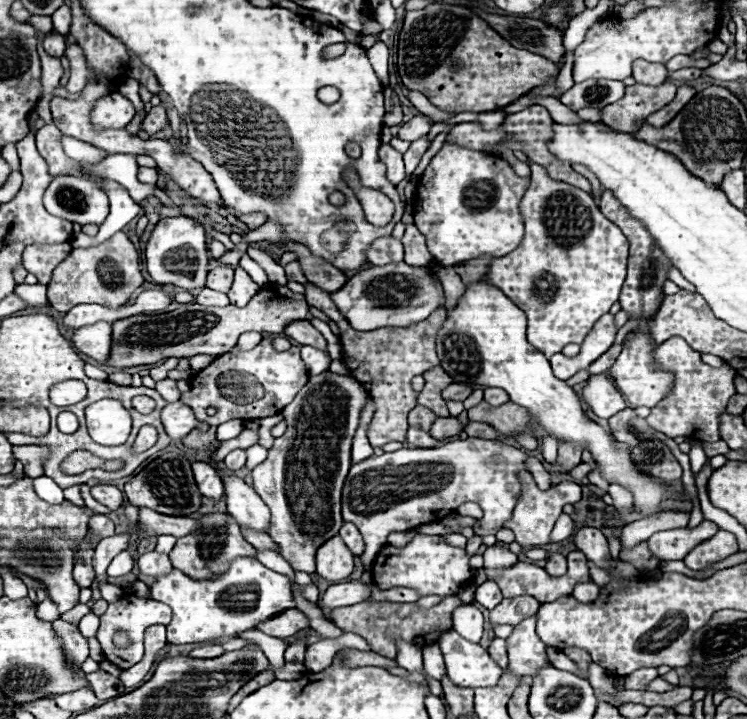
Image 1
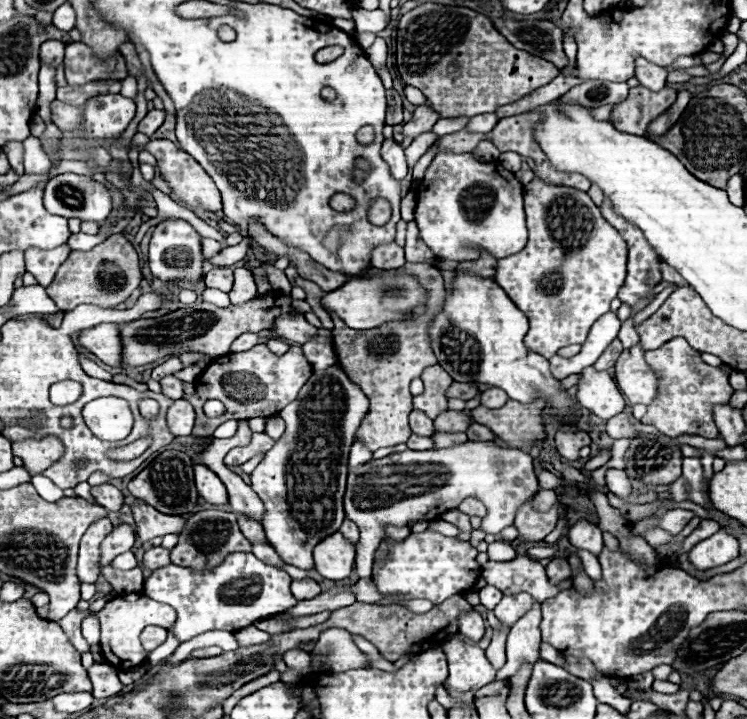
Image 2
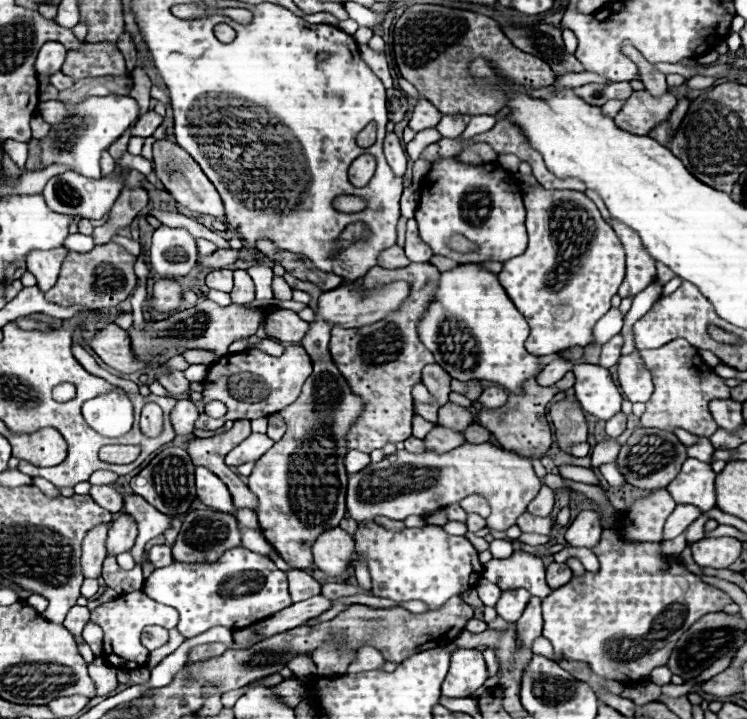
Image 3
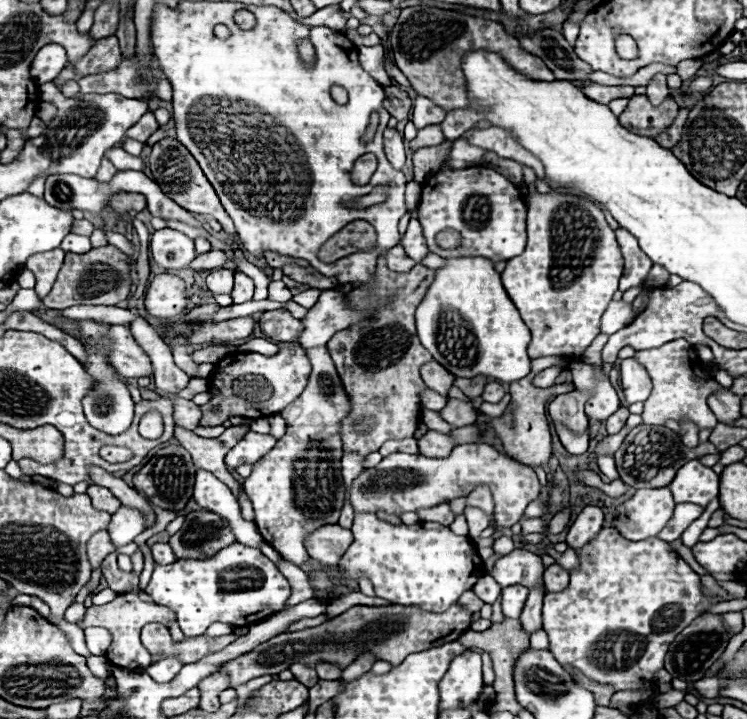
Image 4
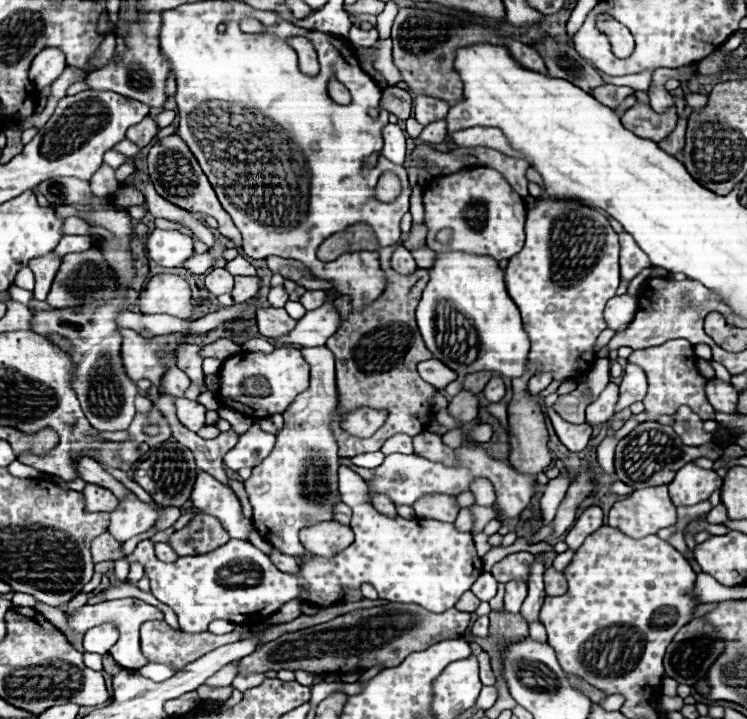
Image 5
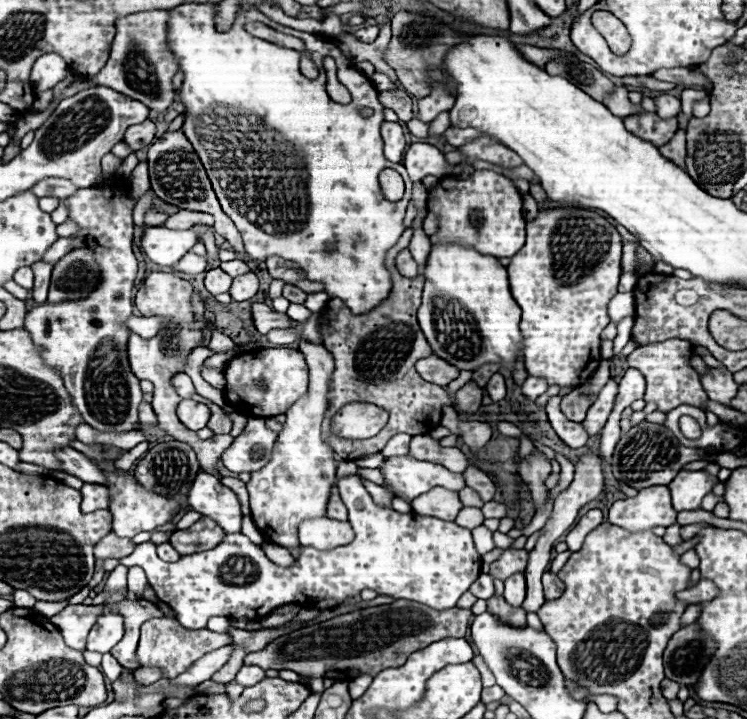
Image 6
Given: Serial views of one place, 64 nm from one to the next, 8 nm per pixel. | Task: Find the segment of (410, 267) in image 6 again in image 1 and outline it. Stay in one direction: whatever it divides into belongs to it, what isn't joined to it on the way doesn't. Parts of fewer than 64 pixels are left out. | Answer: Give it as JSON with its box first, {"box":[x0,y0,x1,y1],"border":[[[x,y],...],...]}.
{"box":[366,236,404,266],"border":[[[382,236],[370,244],[370,248],[366,250],[366,260],[372,266],[386,266],[392,262],[402,262],[404,260],[402,242],[392,236]]]}

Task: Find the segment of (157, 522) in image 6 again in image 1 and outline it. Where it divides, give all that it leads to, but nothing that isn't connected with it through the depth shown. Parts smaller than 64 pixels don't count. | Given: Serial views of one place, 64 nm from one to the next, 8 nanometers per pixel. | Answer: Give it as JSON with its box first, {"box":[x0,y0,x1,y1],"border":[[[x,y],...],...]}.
{"box":[92,534,130,576],"border":[[[114,534],[114,536],[100,540],[100,544],[94,548],[94,558],[92,558],[96,576],[106,574],[106,568],[112,562],[112,558],[120,554],[122,550],[126,550],[128,544],[130,544],[130,534]]]}

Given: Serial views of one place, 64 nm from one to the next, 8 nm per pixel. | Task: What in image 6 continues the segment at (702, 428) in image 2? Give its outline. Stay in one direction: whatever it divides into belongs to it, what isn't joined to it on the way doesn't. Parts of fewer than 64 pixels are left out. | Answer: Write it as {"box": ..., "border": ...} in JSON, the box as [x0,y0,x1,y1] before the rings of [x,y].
{"box":[628,338,708,412],"border":[[[672,338],[666,342],[658,344],[648,344],[648,346],[638,346],[630,356],[628,356],[628,366],[638,368],[644,378],[646,378],[646,402],[654,402],[656,410],[668,412],[674,410],[680,404],[690,404],[700,410],[706,410],[708,396],[702,390],[700,384],[700,374],[690,366],[690,354],[692,354],[692,344],[688,340]]]}

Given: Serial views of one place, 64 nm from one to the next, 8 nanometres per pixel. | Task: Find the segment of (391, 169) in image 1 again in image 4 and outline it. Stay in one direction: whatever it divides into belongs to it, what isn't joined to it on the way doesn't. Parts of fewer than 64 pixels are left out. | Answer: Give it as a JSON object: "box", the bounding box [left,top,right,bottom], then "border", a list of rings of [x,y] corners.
{"box":[384,128,406,170],"border":[[[386,128],[386,132],[384,132],[384,152],[386,152],[386,158],[390,160],[390,164],[396,170],[402,170],[404,168],[404,162],[406,162],[404,138],[394,128]]]}

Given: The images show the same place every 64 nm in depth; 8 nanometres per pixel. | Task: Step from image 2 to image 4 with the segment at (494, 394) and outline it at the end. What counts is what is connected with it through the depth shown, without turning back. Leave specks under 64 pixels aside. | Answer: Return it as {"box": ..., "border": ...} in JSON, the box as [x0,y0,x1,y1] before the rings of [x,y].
{"box":[482,382,506,404],"border":[[[490,382],[490,384],[484,388],[482,398],[484,398],[484,402],[498,404],[498,402],[504,398],[504,394],[506,394],[506,390],[502,388],[502,384],[500,384],[500,382]]]}

